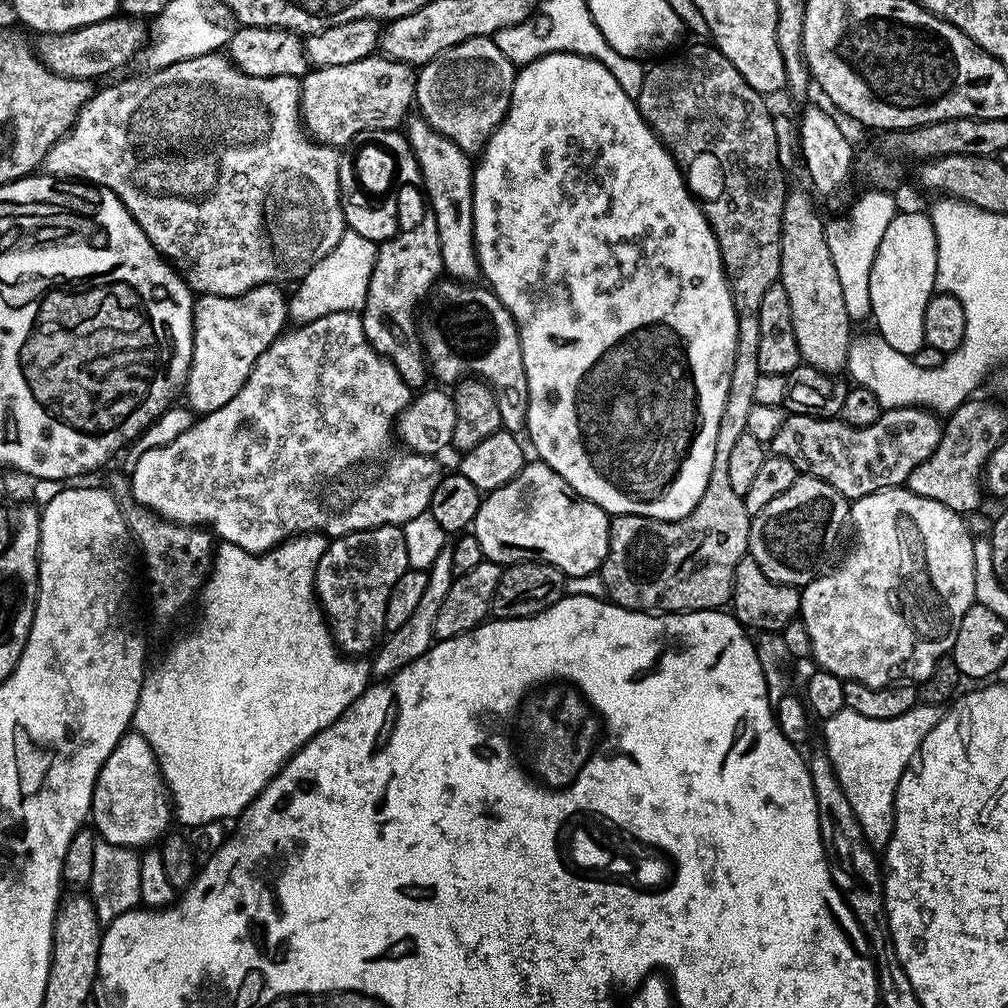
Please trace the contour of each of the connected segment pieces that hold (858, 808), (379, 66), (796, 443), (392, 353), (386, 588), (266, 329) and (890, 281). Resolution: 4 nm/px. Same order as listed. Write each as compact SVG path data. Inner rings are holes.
M917 703L916 707L906 710L906 714L898 714L898 718L862 718L862 714L854 714L854 710L843 708L834 714L834 718L823 721L823 751L827 752L838 774L838 782L842 782L846 798L850 798L854 818L858 818L862 834L873 850L882 850L890 842L898 782L917 759L920 741L930 734L941 715L937 705Z
M373 54L346 66L313 67L300 80L300 114L311 139L329 146L346 146L363 132L399 129L416 95L413 65Z
M889 408L881 411L878 422L855 428L845 420L785 415L778 434L770 441L773 456L790 458L797 473L828 481L849 502L866 494L907 485L914 466L922 466L941 440L943 423L927 408Z
M424 210L416 224L401 227L389 240L379 241L362 309L366 338L373 350L389 360L413 390L423 389L430 380L430 369L418 331L418 309L427 301L443 272L438 222L431 210Z
M395 524L337 536L329 543L318 562L316 599L324 609L332 637L341 652L360 658L377 647L386 632L384 623L390 590L394 590L394 582L408 569L406 540L402 527Z
M263 284L241 296L200 294L195 297L192 306L194 346L186 385L186 404L193 413L218 410L242 390L260 355L285 331L287 324L284 323L289 323L288 296L284 290L275 284Z
M899 211L886 226L870 270L871 319L882 337L901 357L911 358L925 343L923 315L936 290L937 236L927 213Z

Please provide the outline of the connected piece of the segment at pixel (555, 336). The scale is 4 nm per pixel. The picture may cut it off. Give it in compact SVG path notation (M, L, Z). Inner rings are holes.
M555 52L549 56L538 58L534 62L523 65L517 71L516 81L512 87L512 97L506 118L494 130L494 134L484 145L482 155L475 161L472 174L472 225L474 226L474 242L480 263L480 271L487 287L510 310L514 322L518 326L518 334L522 342L522 362L526 366L526 386L528 387L528 423L526 436L532 439L532 448L535 455L566 482L577 494L585 500L594 502L598 507L612 516L649 516L655 520L681 520L702 498L706 490L706 482L710 478L710 470L714 466L714 442L718 442L718 421L722 419L722 406L726 406L726 394L730 390L730 370L734 370L734 354L736 353L736 339L738 338L738 322L732 295L728 289L728 279L722 266L722 258L718 250L718 242L714 238L708 219L692 191L688 189L688 181L676 164L676 159L664 149L664 144L652 132L652 127L642 118L635 99L628 96L618 86L618 78L610 74L610 70L602 63L592 59L591 56L579 56L573 52Z

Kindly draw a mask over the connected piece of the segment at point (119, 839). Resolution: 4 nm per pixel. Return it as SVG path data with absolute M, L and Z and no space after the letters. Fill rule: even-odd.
M135 730L125 731L117 739L114 750L101 760L98 774L92 781L91 827L101 840L140 850L155 845L169 831L168 823L173 820L174 805L164 787L150 742Z

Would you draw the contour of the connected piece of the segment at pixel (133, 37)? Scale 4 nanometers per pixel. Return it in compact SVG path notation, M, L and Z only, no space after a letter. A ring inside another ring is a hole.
M117 14L102 22L76 28L72 32L45 32L34 40L34 51L40 61L54 74L71 80L96 82L99 76L108 76L119 70L123 64L137 59L150 36L143 19Z

